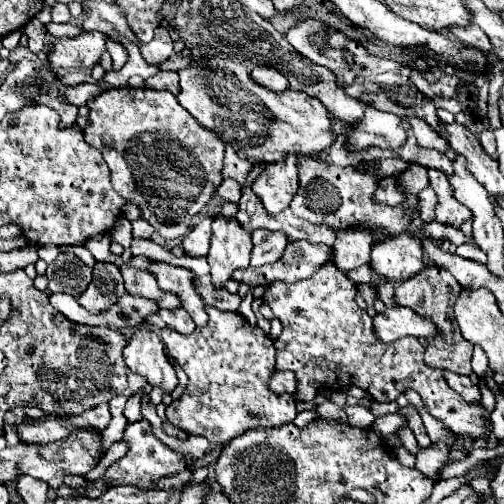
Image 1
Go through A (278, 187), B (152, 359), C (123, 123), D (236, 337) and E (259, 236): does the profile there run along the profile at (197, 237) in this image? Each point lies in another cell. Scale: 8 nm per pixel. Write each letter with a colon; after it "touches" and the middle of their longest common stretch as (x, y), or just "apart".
A: apart
B: apart
C: touches (187, 232)
D: apart
E: apart

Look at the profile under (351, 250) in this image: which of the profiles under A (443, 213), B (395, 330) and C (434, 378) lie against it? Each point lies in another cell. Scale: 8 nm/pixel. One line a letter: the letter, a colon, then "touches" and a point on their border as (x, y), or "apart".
A: apart
B: apart
C: touches (337, 266)

